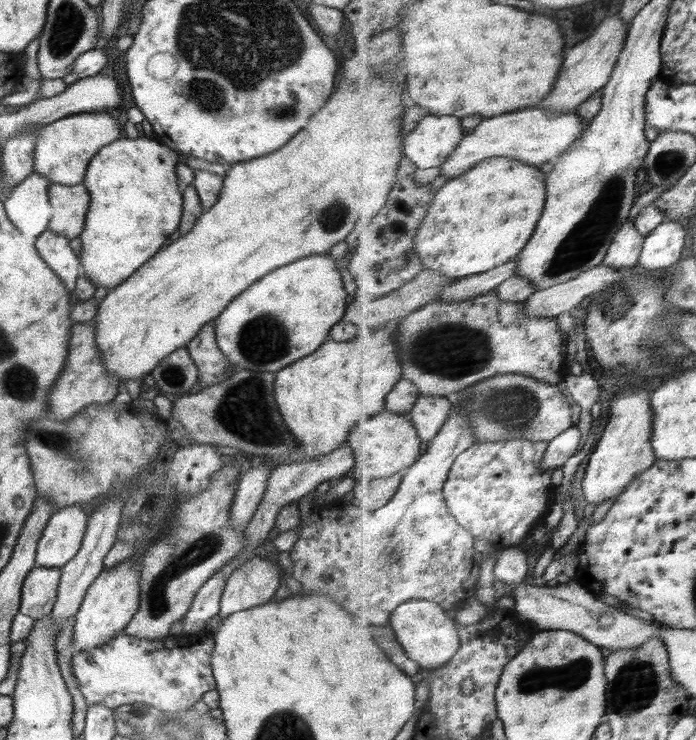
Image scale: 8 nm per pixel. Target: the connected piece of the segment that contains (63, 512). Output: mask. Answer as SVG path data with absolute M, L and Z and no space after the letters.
M78 505L66 506L52 513L52 517L48 520L47 526L44 527L42 536L38 541L35 558L36 566L63 570L63 566L72 560L72 557L80 549L84 531L86 531L87 518L87 515Z

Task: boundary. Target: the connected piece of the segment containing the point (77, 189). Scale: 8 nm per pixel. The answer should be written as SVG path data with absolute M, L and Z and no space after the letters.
M82 183L74 186L50 184L48 202L53 208L53 215L47 229L70 240L80 236L90 203L86 186Z

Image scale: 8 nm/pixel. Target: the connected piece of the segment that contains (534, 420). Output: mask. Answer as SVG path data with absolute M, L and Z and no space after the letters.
M524 373L501 374L498 377L488 379L471 387L466 392L463 392L462 396L464 396L464 402L462 403L466 405L464 409L469 409L469 404L471 404L471 418L474 419L478 442L494 442L520 438L552 442L560 434L564 434L568 429L575 426L574 422L572 422L572 404L564 396L562 388L558 384L543 382L543 380L532 377L532 375Z

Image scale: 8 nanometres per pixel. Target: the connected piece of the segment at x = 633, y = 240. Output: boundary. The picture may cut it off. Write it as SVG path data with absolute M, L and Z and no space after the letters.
M628 219L624 228L616 235L616 240L612 243L603 265L619 270L622 268L640 269L639 261L646 240L647 238L636 227L636 223Z

